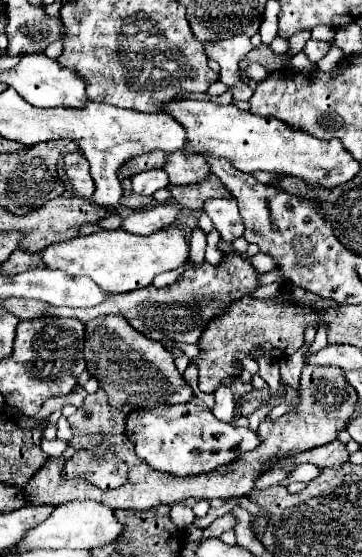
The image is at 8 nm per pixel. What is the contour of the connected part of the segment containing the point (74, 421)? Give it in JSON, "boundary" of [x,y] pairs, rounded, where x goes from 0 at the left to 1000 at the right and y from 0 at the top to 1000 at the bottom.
{"boundary":[[[273,698],[268,706],[240,709],[229,731],[185,749],[185,756],[207,781],[323,781],[345,777],[345,756],[362,738],[362,731],[312,738],[296,720],[296,706]]]}

